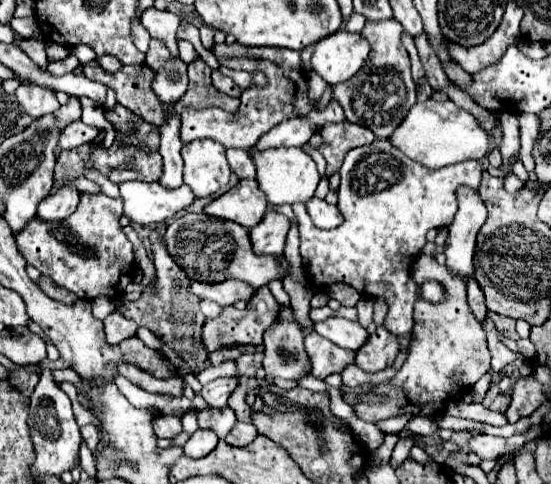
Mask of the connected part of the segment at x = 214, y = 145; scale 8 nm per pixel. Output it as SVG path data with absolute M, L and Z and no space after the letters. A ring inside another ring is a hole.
M193 140L183 146L181 156L185 160L183 182L195 196L211 196L229 182L231 172L219 142Z

